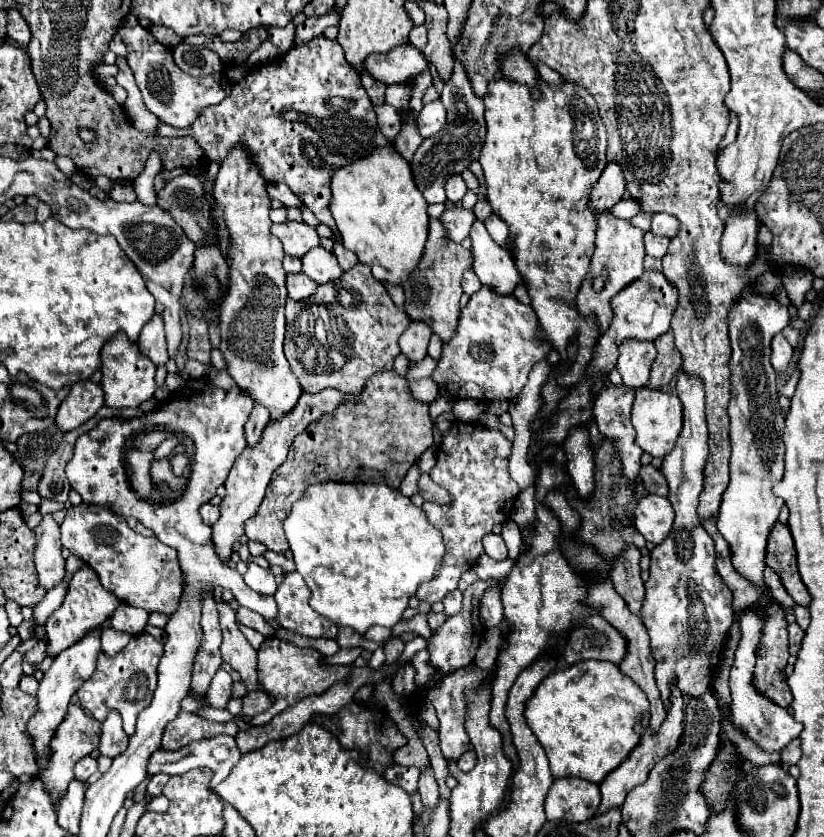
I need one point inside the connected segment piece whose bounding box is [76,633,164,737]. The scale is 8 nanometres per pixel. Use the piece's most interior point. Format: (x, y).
(126, 682)

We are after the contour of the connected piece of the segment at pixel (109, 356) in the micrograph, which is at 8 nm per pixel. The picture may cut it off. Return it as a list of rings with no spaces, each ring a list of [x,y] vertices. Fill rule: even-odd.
[[[118,333],[114,339],[110,339],[104,347],[102,347],[102,389],[104,389],[104,401],[106,407],[114,407],[114,409],[136,409],[140,407],[140,403],[148,401],[154,391],[154,371],[156,367],[152,365],[152,361],[148,361],[146,357],[140,355],[138,345],[128,341],[128,337],[124,333]]]

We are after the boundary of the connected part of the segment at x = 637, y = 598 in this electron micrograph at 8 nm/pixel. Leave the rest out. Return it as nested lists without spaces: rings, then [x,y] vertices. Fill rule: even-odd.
[[[626,547],[622,559],[616,561],[610,579],[614,589],[618,589],[618,595],[626,601],[628,609],[640,617],[646,591],[644,581],[640,579],[640,551],[636,547]]]

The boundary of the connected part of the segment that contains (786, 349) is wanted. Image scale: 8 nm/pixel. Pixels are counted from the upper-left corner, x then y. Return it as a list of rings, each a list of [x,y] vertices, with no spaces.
[[[782,333],[774,335],[774,339],[772,339],[772,367],[776,371],[784,371],[788,367],[788,363],[792,361],[792,353],[794,351],[792,351],[792,345],[788,343],[788,339]]]

